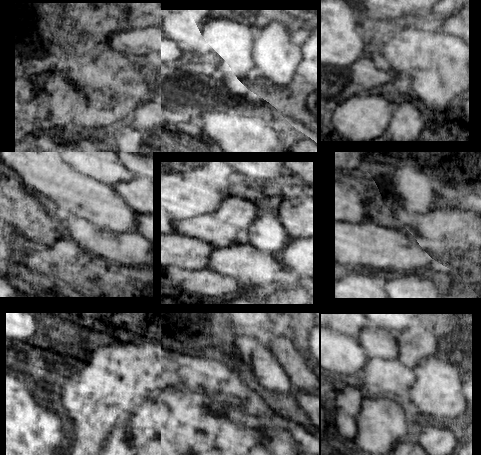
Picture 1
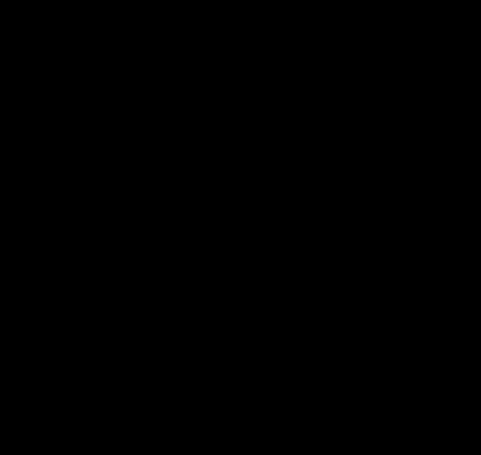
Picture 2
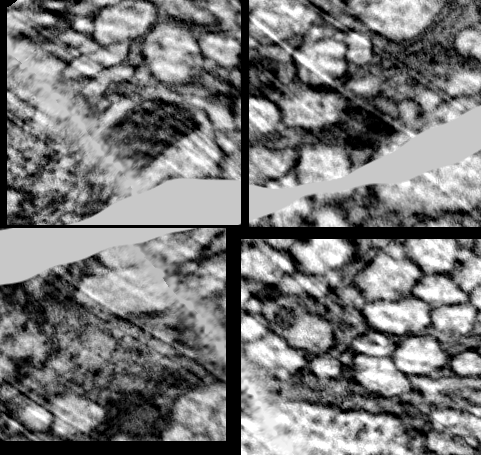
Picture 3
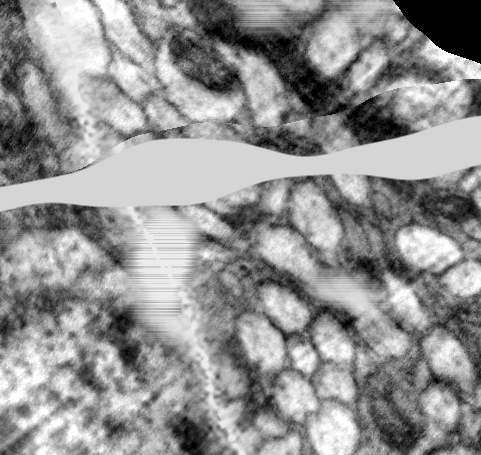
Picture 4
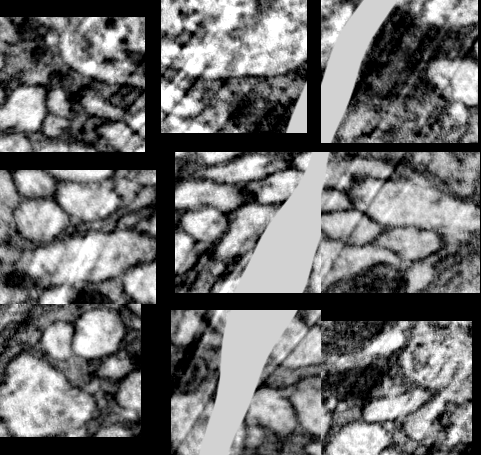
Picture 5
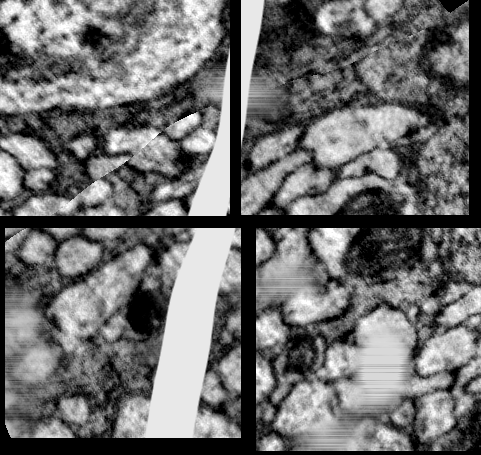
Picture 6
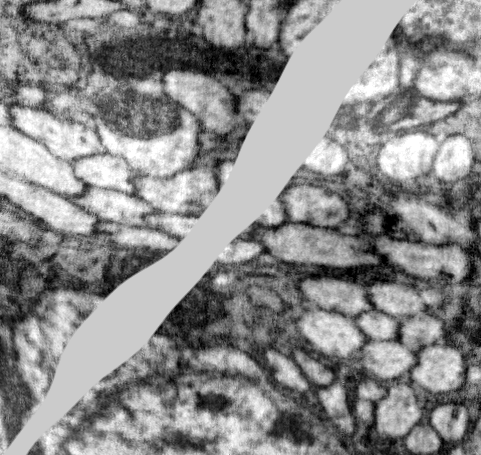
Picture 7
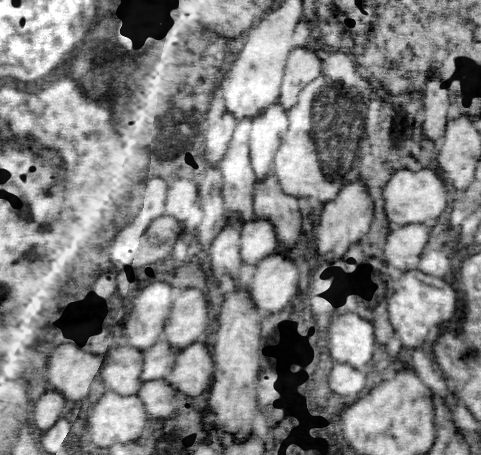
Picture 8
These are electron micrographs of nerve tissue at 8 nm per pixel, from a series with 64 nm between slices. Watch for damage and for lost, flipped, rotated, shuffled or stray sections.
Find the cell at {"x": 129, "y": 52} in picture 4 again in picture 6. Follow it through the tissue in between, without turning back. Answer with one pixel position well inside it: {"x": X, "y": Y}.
{"x": 386, "y": 163}

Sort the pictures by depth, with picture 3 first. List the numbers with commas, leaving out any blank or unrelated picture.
3, 6, 8, 5, 1, 7, 4

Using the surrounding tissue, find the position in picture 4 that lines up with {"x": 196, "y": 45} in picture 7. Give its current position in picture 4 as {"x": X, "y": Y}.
{"x": 292, "y": 53}

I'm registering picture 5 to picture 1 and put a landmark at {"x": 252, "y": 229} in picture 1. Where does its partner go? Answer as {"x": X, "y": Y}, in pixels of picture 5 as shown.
{"x": 230, "y": 228}

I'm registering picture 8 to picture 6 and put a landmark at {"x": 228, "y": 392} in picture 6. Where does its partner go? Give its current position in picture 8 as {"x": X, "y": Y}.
{"x": 362, "y": 366}

